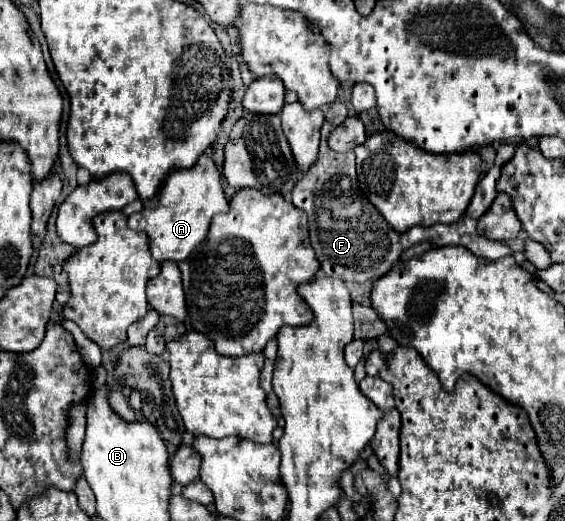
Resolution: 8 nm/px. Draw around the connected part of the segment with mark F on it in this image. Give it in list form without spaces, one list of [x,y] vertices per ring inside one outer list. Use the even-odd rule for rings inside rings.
[[[336,101],[326,109],[320,153],[318,159],[310,165],[310,169],[302,175],[298,185],[292,191],[292,203],[308,215],[310,241],[322,265],[322,273],[330,277],[340,277],[344,281],[366,283],[380,279],[380,275],[388,273],[392,265],[400,259],[400,253],[410,245],[430,239],[434,245],[462,245],[472,253],[478,253],[488,259],[500,259],[512,255],[514,251],[504,243],[492,243],[476,235],[476,227],[414,227],[408,233],[394,231],[382,215],[378,215],[376,207],[366,199],[366,195],[358,187],[354,153],[334,153],[328,147],[328,135],[334,127],[338,127],[348,115],[344,103]],[[328,205],[328,207],[326,207]]]

